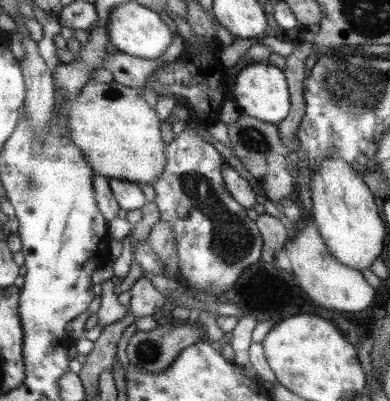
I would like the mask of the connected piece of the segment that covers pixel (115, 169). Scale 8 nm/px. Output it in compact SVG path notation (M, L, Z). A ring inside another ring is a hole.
M102 78L102 80L97 82L89 82L86 87L82 89L82 92L74 99L70 105L67 105L68 111L68 126L70 127L72 142L86 155L87 163L93 167L95 175L101 175L105 178L114 178L121 181L129 181L139 185L155 184L155 181L159 180L161 174L163 174L163 169L165 169L165 162L167 162L166 156L166 143L162 138L162 131L160 130L160 119L156 115L156 110L149 106L149 103L145 100L140 89L125 87L120 83L117 83L112 78Z

